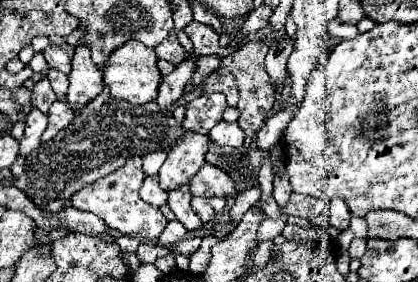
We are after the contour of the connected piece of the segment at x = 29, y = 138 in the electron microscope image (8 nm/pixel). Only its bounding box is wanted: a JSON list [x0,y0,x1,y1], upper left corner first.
[19,107,47,155]

